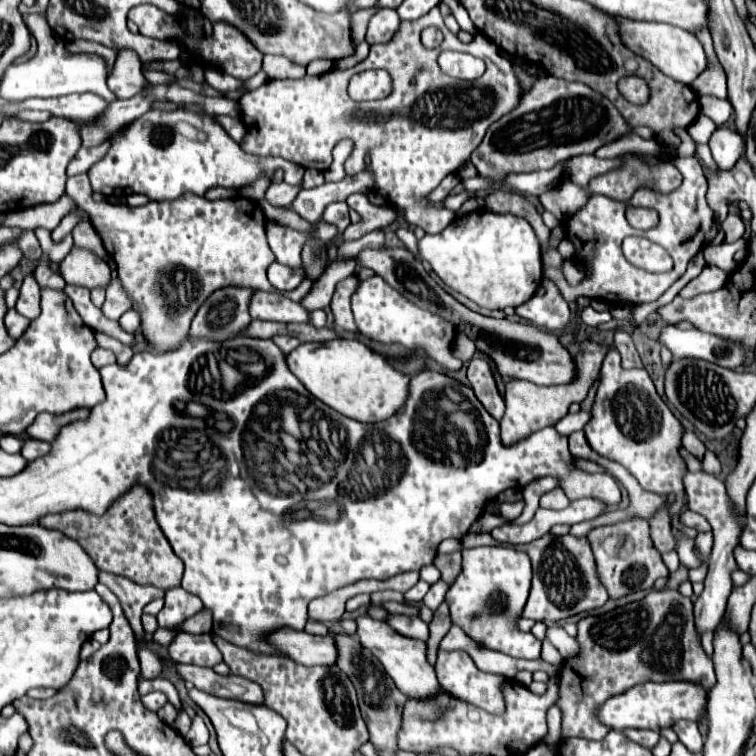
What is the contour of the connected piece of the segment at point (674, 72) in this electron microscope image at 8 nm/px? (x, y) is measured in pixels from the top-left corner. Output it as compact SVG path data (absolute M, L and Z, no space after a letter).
M621 16L617 20L621 22L623 42L631 50L635 50L635 54L653 62L661 72L665 72L673 80L683 82L683 84L693 84L697 80L697 76L701 76L709 68L709 58L705 54L705 48L693 32L679 28L679 26L671 26L671 24L635 22L635 20L627 20Z

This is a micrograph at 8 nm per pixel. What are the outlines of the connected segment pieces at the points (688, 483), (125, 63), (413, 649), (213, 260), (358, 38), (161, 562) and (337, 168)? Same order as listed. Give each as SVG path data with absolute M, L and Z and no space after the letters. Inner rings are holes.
M687 470L683 474L683 484L685 484L685 492L689 496L689 510L703 514L713 528L713 554L709 558L709 572L705 578L705 590L695 600L695 628L697 628L697 636L701 638L703 632L715 630L725 614L727 598L731 594L731 572L737 568L737 562L733 558L733 550L737 546L737 534L743 532L743 516L737 514L733 500L729 498L729 494L725 490L725 484L709 474L705 474L703 470L701 472Z
M123 50L117 54L117 62L113 74L107 78L109 90L119 98L127 100L135 94L141 94L147 88L147 78L143 76L143 66L137 60L137 54L131 50Z
M359 616L357 622L357 640L363 648L367 648L385 668L385 672L395 680L401 692L409 694L409 698L429 698L433 694L439 694L443 688L437 682L433 666L427 662L427 646L421 640L407 638L399 632L395 632L387 622L373 620L371 616Z
M87 174L69 178L67 194L75 202L81 202L81 208L87 210L105 250L117 264L119 280L133 298L133 310L141 314L141 330L145 330L145 336L149 342L153 342L153 346L161 346L161 352L181 346L189 334L193 314L197 314L197 308L213 290L223 286L253 286L255 290L275 292L273 286L269 286L265 274L267 266L275 260L265 238L265 216L261 208L249 198L239 196L229 200L207 200L203 196L197 198L195 194L187 194L177 202L147 202L145 206L131 208L123 204L95 202Z
M377 6L371 10L357 10L351 14L351 40L353 40L353 44L359 44L365 40L367 22L375 10L377 10Z
M133 484L101 516L85 510L69 510L61 514L47 514L39 520L39 524L77 540L99 570L125 574L135 582L145 582L161 590L171 590L181 584L183 562L175 556L169 540L161 532L155 518L153 494L143 484Z
M333 162L329 170L325 170L325 180L327 182L339 182L343 180L347 174L345 174L345 168L343 168L343 162Z

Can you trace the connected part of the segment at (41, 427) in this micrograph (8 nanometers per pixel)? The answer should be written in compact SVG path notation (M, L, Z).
M81 408L81 410L73 410L69 414L63 414L63 416L51 416L51 414L39 414L33 422L33 426L29 426L27 434L35 440L43 440L43 442L53 442L59 434L59 430L71 422L77 422L77 420L87 420L91 414L91 410L87 408Z

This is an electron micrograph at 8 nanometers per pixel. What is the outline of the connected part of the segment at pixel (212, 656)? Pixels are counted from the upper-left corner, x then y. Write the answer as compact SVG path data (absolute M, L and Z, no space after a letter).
M179 630L175 634L167 652L173 662L195 664L195 666L203 666L203 668L213 668L215 664L219 664L223 660L219 648L215 646L215 642L211 640L209 634L195 636L195 634L187 634L183 630Z

